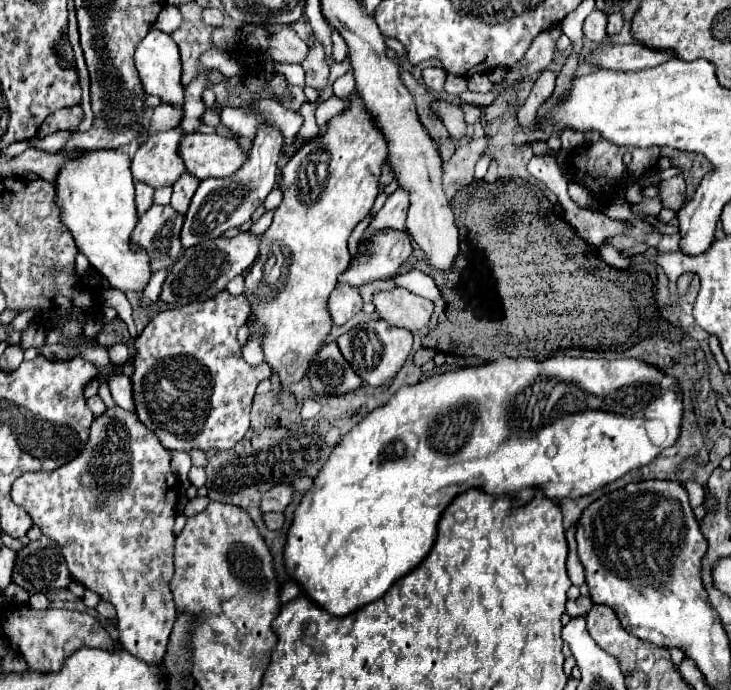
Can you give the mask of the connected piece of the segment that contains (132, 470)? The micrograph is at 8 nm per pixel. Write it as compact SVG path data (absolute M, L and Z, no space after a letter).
M118 406L108 408L94 420L88 448L76 460L52 472L28 472L12 486L12 500L28 512L42 534L62 548L70 576L116 608L122 646L150 666L164 662L168 636L178 616L168 588L174 576L176 538L172 528L178 496L178 478L170 468L170 452L138 420L136 412L124 412Z

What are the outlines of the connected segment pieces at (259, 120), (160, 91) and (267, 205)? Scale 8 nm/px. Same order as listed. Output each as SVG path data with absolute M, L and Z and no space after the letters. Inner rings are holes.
M258 98L248 106L240 108L222 108L220 112L222 124L236 136L254 140L260 126L274 126L282 132L284 140L290 144L302 126L302 116L294 114L278 100Z
M152 28L152 32L148 32L146 38L140 40L140 44L136 46L134 62L146 94L158 96L160 100L170 100L170 104L176 104L176 106L184 104L184 88L180 84L180 52L170 34L158 28Z
M274 188L264 200L262 206L266 210L276 209L283 199L283 192L280 188Z

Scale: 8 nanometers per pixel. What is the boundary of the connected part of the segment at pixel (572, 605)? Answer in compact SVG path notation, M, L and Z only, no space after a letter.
M580 596L578 600L568 600L568 602L566 602L566 614L568 614L570 618L586 616L590 608L592 608L590 596Z

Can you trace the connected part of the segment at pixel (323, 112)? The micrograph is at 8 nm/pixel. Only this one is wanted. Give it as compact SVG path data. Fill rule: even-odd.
M332 96L330 100L324 100L324 102L320 102L320 106L318 106L318 112L316 112L316 124L324 128L324 126L328 124L328 120L330 120L332 116L340 114L340 112L342 112L346 106L348 106L348 102L340 100L340 98L336 98L336 96Z

